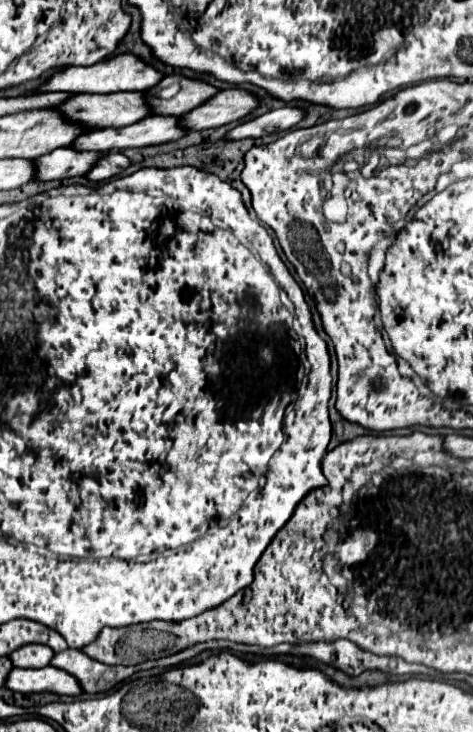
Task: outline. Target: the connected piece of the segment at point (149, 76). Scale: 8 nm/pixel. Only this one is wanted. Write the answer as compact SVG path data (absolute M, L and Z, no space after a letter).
M116 55L112 59L100 61L90 67L66 67L54 73L46 83L42 83L34 93L50 93L50 91L64 91L64 93L118 93L118 91L148 91L162 79L162 73L154 67L146 65L142 59L134 59L134 55Z

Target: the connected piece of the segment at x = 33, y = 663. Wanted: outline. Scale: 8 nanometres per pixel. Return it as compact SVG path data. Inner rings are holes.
M24 645L18 651L12 651L8 659L12 661L14 667L46 667L50 665L52 659L52 649L44 645Z

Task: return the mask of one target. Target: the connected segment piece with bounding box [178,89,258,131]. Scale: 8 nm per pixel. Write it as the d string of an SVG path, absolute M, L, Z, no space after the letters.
M244 89L218 91L212 99L182 115L178 125L184 131L204 131L204 129L220 127L232 121L240 121L256 105L258 105L258 99Z

